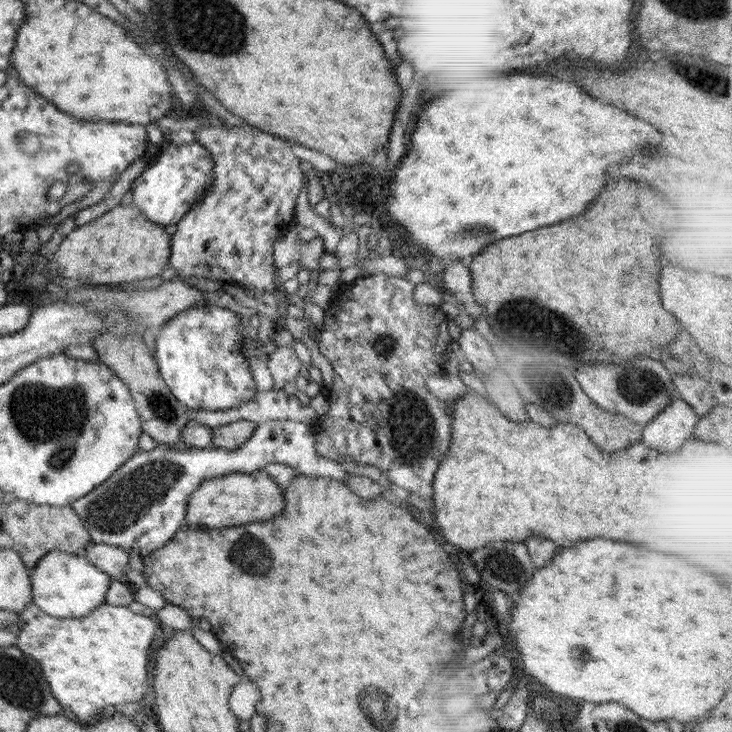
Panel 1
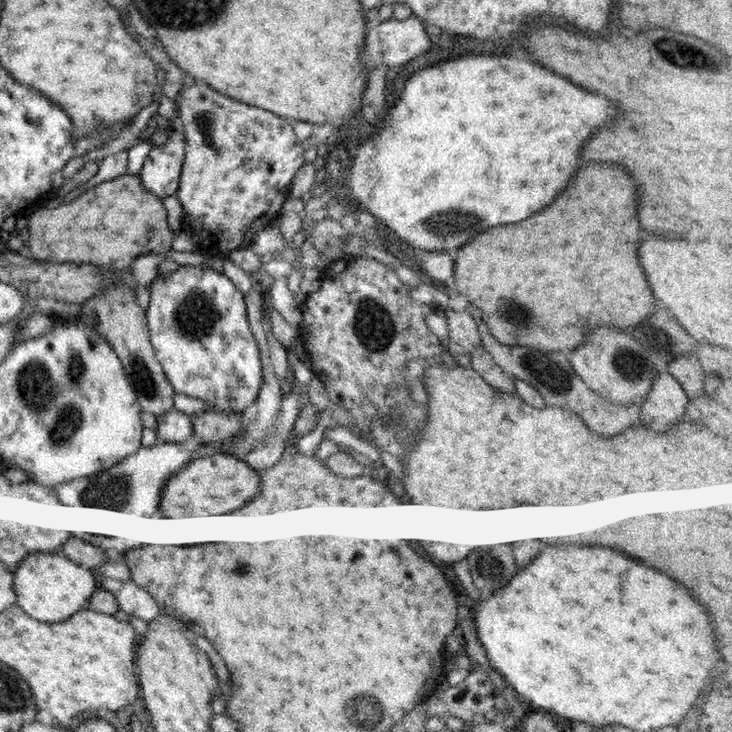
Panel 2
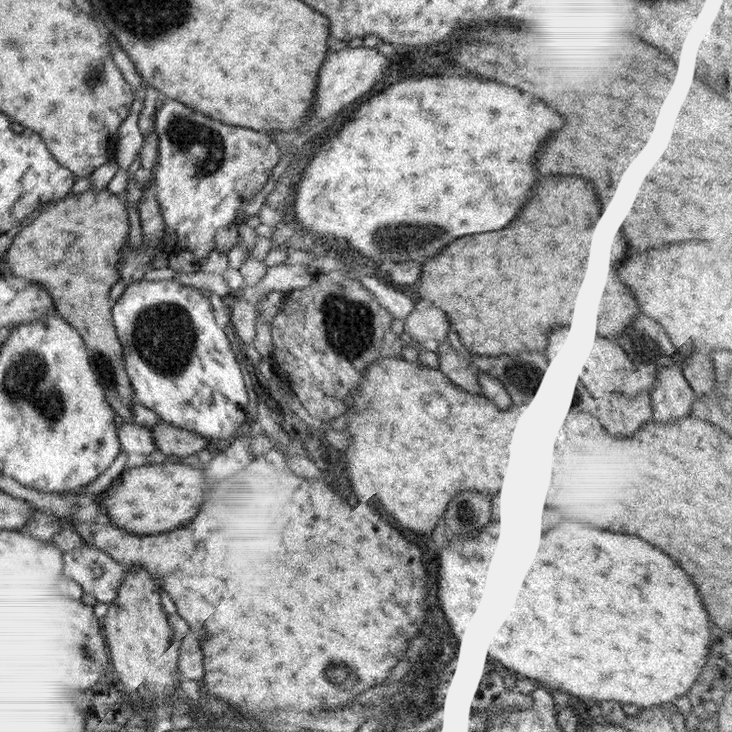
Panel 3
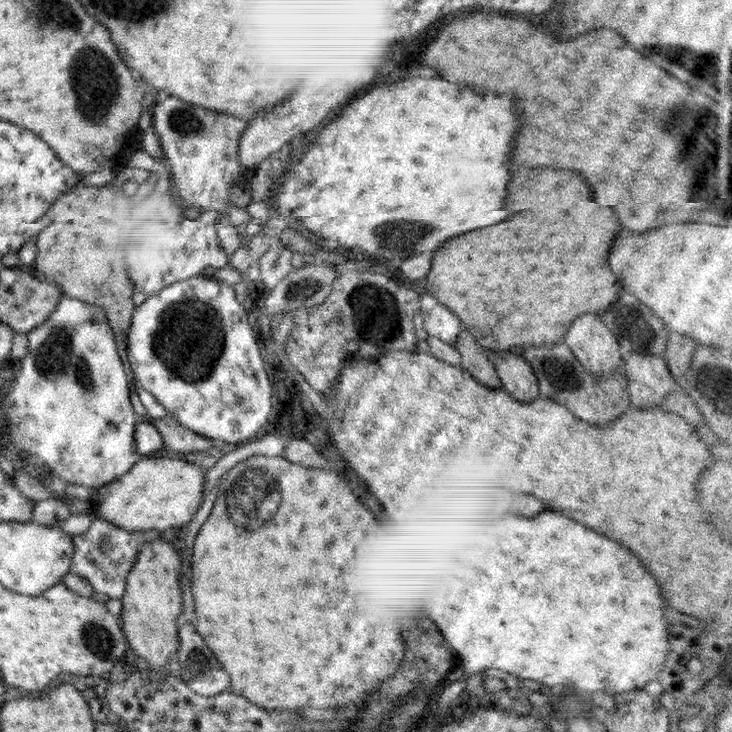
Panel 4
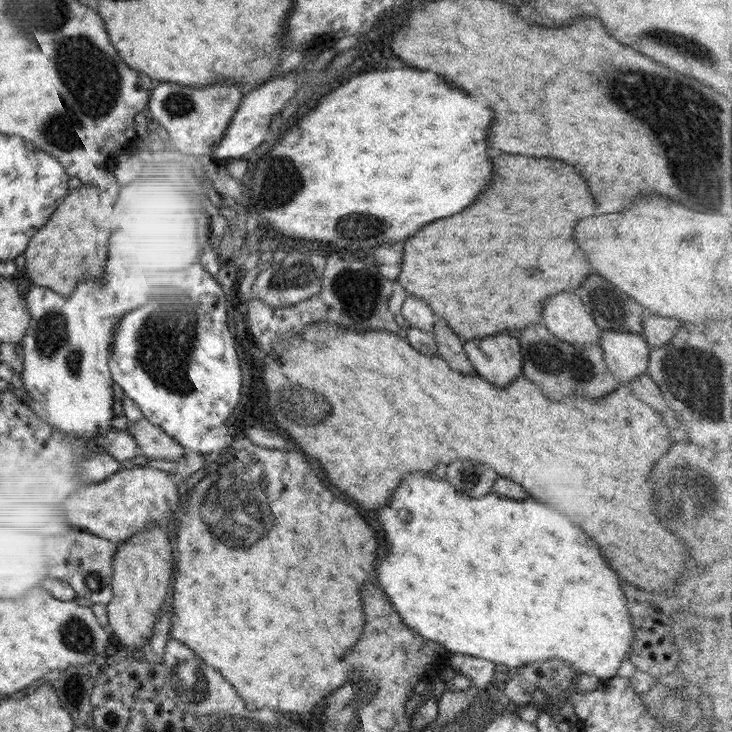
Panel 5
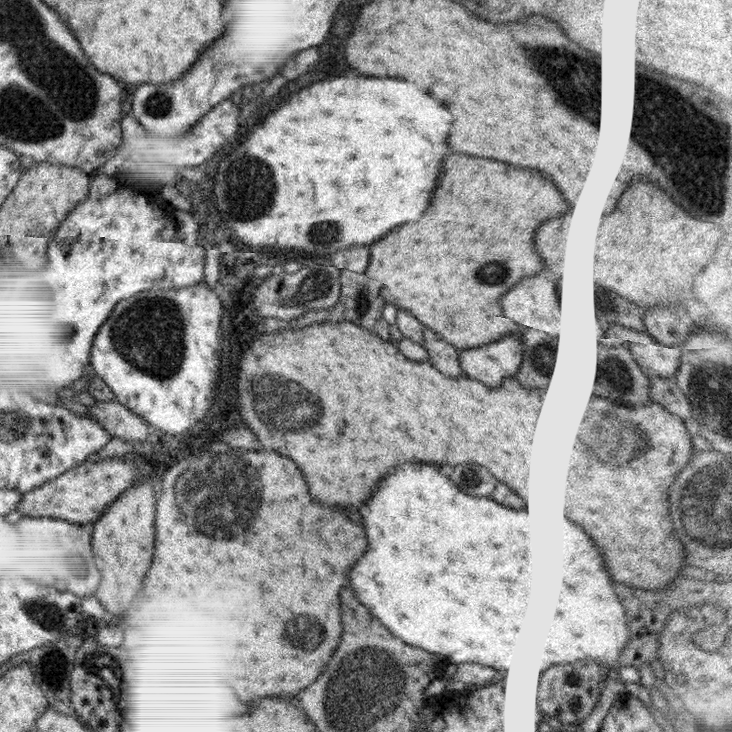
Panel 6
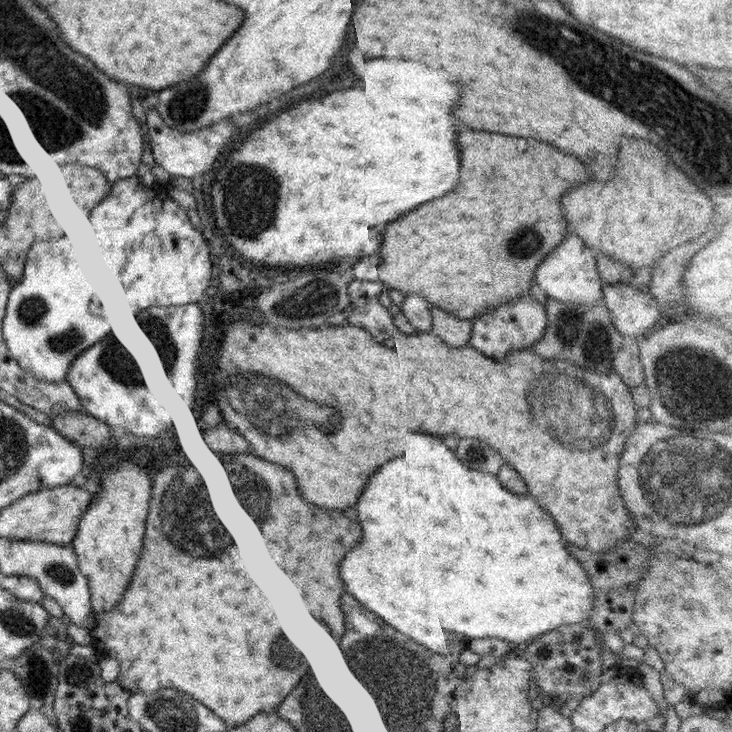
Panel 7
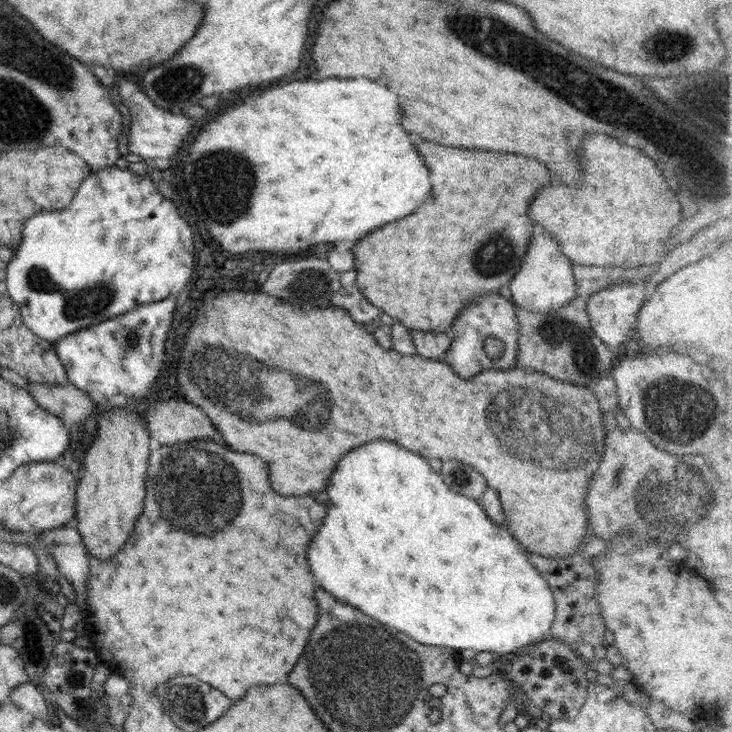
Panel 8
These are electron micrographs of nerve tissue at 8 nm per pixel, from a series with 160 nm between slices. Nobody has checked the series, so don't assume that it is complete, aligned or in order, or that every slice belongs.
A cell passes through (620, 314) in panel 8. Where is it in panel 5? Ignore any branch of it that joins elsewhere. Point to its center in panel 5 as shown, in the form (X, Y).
(626, 354)

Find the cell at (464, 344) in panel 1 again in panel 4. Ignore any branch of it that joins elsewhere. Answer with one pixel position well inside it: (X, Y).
(441, 324)

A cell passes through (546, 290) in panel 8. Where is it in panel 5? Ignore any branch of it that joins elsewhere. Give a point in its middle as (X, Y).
(564, 315)

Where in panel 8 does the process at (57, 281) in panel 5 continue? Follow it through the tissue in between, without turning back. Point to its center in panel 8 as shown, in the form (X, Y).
(26, 182)

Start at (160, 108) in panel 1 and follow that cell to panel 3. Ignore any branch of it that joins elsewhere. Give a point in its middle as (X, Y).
(24, 43)

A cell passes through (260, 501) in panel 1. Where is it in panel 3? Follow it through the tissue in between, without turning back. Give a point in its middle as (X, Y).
(155, 499)

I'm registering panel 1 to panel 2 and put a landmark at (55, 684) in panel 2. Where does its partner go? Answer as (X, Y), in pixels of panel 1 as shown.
(55, 672)

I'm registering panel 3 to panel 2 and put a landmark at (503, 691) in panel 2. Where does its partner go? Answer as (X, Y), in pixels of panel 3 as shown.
(522, 675)

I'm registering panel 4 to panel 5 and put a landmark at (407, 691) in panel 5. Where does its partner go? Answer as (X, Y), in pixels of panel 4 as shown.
(421, 701)

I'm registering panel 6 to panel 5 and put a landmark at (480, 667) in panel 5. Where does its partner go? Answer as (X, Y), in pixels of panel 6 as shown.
(479, 676)

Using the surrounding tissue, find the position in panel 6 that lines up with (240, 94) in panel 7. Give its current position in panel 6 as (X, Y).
(211, 81)

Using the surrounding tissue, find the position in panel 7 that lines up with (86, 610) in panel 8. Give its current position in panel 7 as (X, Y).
(78, 629)

